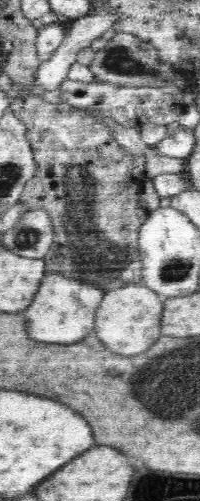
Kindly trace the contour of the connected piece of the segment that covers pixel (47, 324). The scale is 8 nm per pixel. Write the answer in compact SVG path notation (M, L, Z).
M59 273L46 274L35 291L35 298L25 310L29 320L29 334L39 342L71 344L79 342L95 328L95 312L99 308L105 290L87 281L65 277Z

